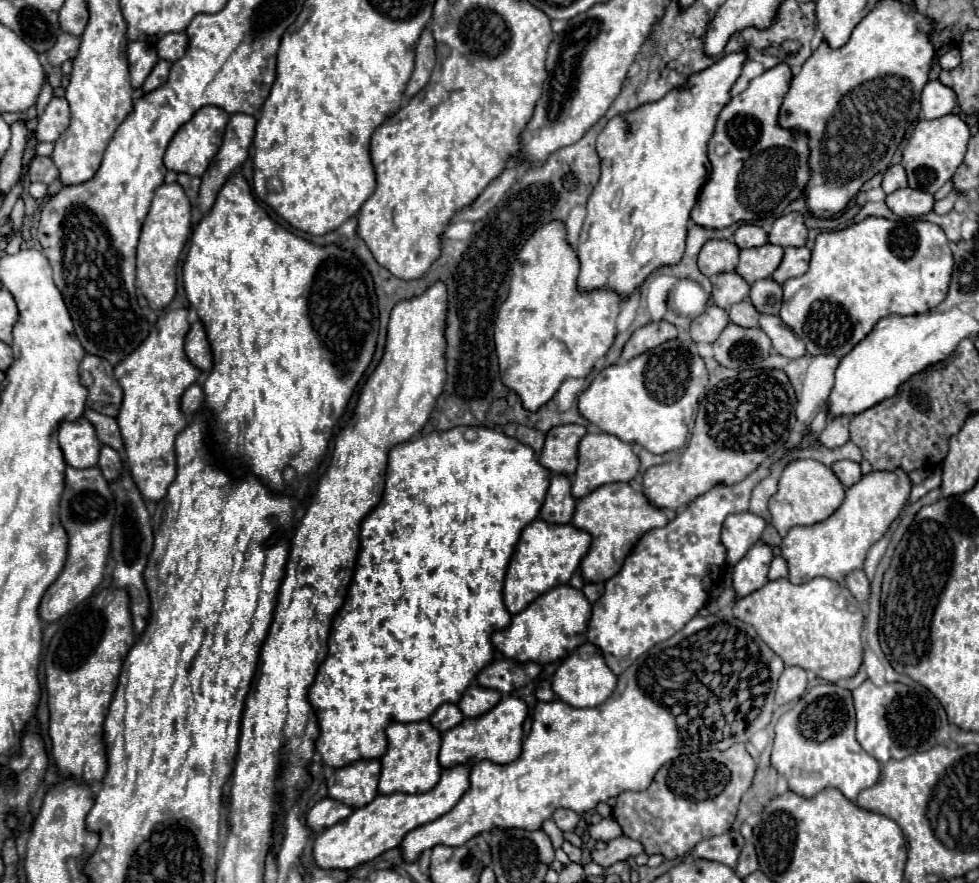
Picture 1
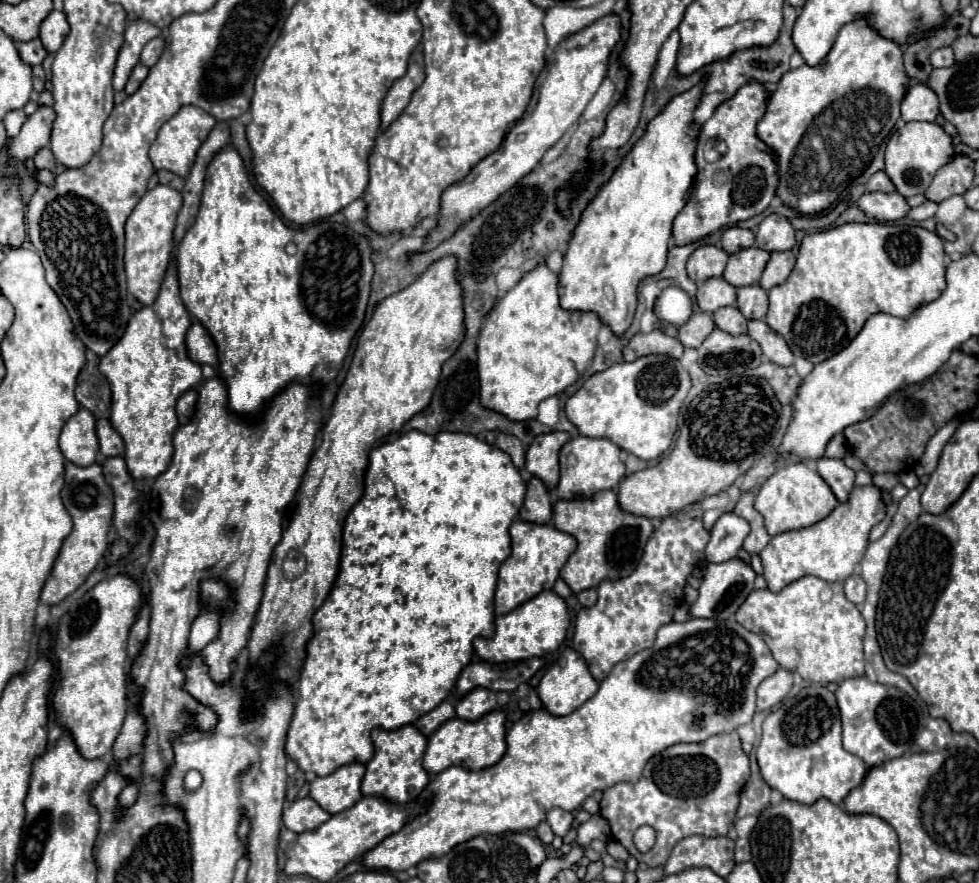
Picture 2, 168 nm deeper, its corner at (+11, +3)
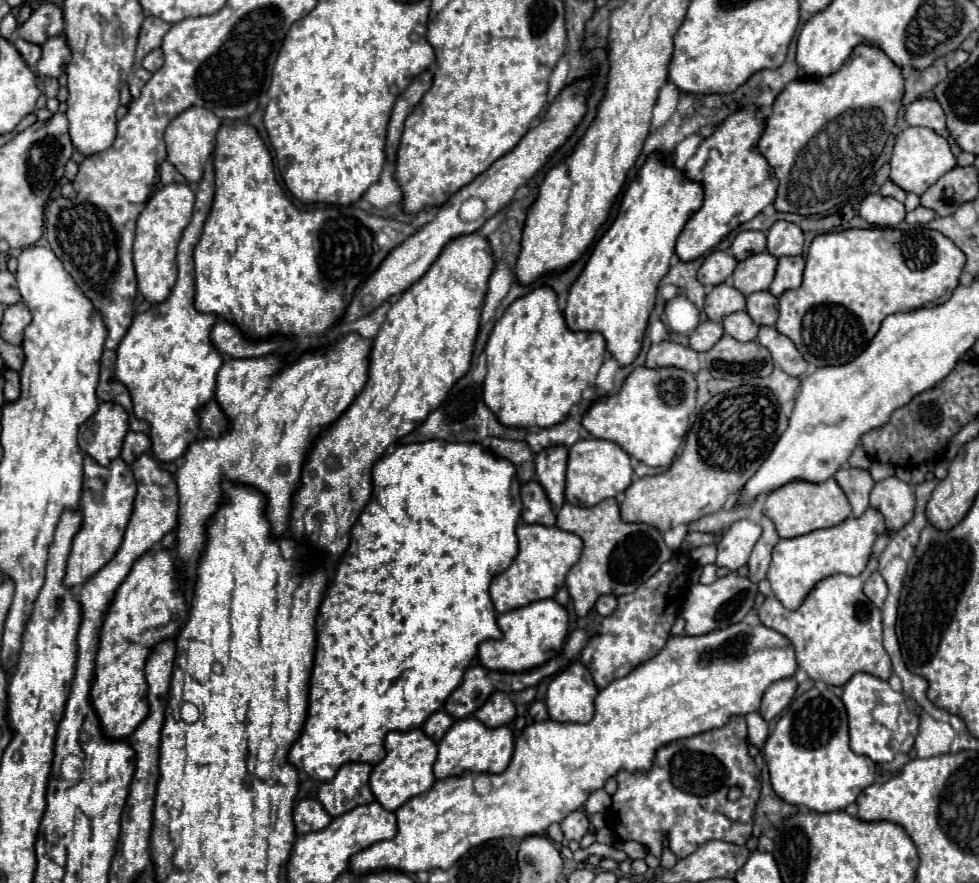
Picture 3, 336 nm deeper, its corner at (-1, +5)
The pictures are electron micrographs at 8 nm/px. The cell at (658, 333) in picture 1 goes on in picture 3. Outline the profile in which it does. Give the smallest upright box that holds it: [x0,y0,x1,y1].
[645,341,699,375]

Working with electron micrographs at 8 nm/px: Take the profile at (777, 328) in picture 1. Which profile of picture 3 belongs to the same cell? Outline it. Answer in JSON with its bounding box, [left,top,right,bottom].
[757,327,807,379]

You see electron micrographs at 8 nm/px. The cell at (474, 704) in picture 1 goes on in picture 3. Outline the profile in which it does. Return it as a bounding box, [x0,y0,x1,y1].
[475,693,515,729]

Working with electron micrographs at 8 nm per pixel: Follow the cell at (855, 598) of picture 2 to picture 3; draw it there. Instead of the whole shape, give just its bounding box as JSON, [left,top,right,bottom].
[865,573,887,607]

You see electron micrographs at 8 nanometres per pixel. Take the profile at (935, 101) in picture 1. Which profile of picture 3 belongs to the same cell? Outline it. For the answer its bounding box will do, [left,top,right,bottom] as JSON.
[905,99,945,135]

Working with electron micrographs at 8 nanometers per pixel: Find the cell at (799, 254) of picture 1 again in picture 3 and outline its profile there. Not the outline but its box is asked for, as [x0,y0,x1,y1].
[769,257,805,297]

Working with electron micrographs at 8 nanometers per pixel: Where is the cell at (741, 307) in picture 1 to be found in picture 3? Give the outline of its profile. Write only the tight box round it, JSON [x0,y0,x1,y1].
[721,311,759,343]

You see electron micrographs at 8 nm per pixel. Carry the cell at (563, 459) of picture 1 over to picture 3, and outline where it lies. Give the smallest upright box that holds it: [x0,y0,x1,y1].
[535,445,567,511]

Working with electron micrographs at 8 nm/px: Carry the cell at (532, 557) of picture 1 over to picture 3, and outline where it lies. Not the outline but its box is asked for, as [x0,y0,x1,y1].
[489,523,583,613]

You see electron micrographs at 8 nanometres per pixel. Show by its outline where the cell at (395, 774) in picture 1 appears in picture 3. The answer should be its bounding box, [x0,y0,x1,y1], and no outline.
[369,729,437,811]

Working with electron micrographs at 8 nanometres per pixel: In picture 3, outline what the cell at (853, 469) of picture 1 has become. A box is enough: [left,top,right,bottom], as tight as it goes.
[835,465,875,517]

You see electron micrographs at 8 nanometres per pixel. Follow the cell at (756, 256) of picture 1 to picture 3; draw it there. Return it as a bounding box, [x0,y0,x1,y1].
[731,251,777,297]

